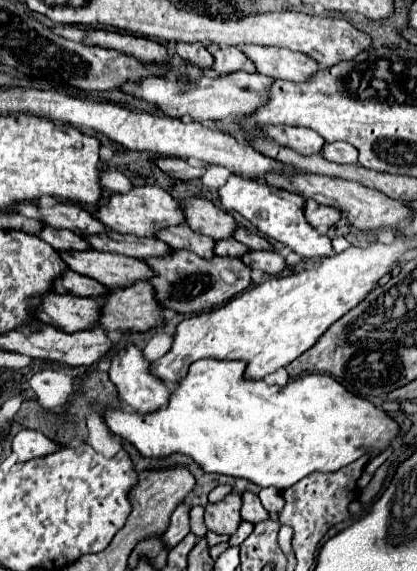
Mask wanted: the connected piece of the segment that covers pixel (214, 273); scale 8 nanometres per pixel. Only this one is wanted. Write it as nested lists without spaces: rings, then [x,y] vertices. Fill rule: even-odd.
[[[175,251],[169,257],[147,259],[147,265],[151,265],[151,269],[155,271],[151,285],[157,291],[157,301],[165,309],[173,309],[177,313],[201,313],[201,311],[219,307],[251,285],[251,269],[241,259],[235,259],[235,257],[215,257],[209,261],[209,259],[201,259],[191,251]],[[223,269],[233,271],[237,275],[237,281],[227,285],[221,279]]]

